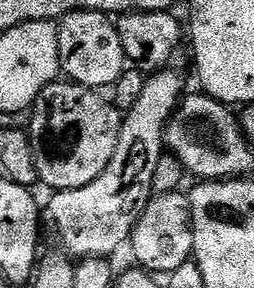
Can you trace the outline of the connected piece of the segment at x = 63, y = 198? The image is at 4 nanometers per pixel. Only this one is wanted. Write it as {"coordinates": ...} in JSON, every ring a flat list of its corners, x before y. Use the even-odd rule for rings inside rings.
{"coordinates":[[174,68,153,71,146,78,144,88,140,91,140,100,132,104,132,108,125,111,120,128,120,140,116,144,116,152,96,180,92,184,84,184,84,188,75,190,60,190,49,195,50,203,44,206,44,218,54,225,58,233,58,242,65,253,75,259,83,258,104,258,113,255,113,250,118,250,127,245,130,235,134,232,134,225,142,214,142,209,152,197,152,172,156,172,156,160,164,152,164,131,167,122,174,114,175,108,184,97,182,91,182,78,174,71]]}

